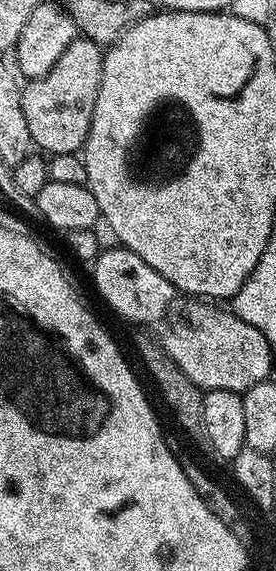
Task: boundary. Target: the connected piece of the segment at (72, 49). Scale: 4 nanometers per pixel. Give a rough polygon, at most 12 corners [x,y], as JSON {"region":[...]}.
{"region":[[81,36],[22,92],[31,143],[85,147],[103,47]]}

